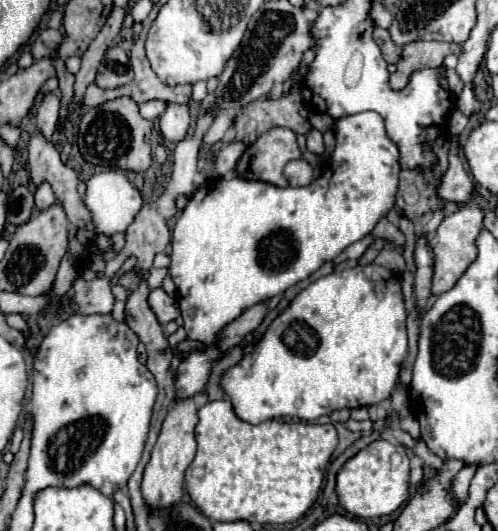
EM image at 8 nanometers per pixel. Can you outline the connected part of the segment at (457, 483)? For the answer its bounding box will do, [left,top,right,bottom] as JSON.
[451,465,475,505]

